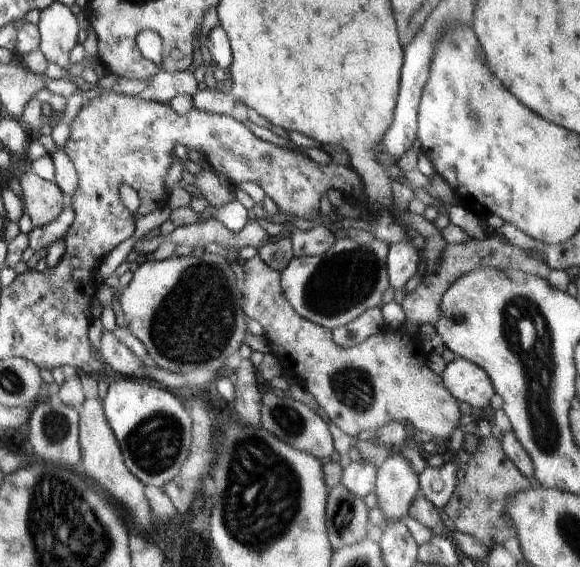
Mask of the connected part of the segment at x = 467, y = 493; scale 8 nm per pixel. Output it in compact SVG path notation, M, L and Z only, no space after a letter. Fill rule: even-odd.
M486 435L478 441L482 444L473 455L465 469L465 477L458 482L453 496L444 511L453 521L452 528L461 534L470 534L484 542L490 549L494 545L503 545L508 539L514 539L516 526L505 514L507 500L517 492L532 487L532 482L506 457L501 443Z

